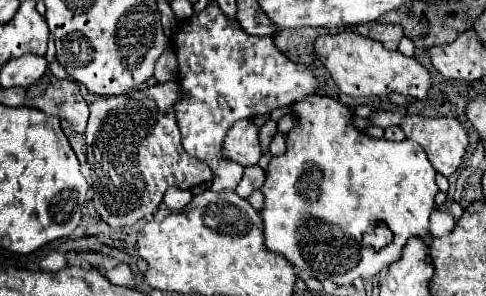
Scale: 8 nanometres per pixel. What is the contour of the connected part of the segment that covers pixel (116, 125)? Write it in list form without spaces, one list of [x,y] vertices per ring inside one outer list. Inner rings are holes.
[[[165,82],[155,84],[145,90],[137,90],[131,94],[111,96],[111,98],[97,98],[89,110],[89,124],[85,130],[87,136],[87,162],[91,166],[91,178],[89,184],[95,192],[93,204],[99,212],[99,216],[111,226],[133,226],[137,220],[151,216],[157,206],[161,204],[161,198],[167,188],[193,188],[201,182],[209,182],[213,178],[209,166],[195,158],[189,158],[189,154],[181,146],[179,128],[175,122],[173,104],[179,98],[179,84],[177,82]]]

